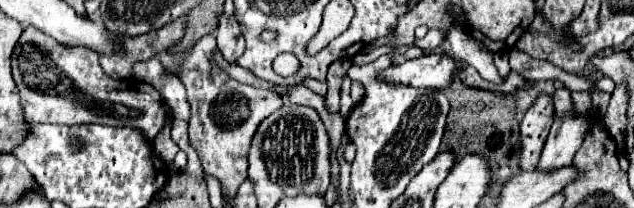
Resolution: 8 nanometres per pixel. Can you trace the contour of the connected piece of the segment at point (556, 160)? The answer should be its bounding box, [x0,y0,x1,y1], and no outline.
[536,88,590,172]

